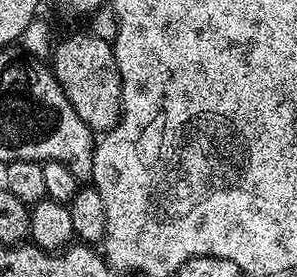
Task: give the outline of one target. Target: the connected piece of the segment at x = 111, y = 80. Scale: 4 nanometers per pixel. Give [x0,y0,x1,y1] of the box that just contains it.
[51,33,121,133]

